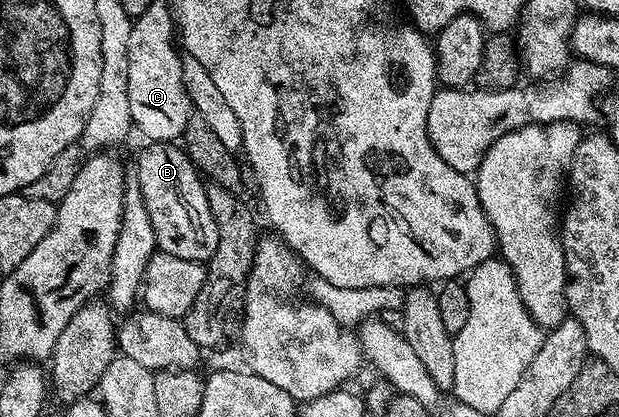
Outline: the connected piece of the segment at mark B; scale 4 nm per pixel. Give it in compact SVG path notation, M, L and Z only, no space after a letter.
M152 141L148 148L134 160L138 185L142 189L142 201L146 201L146 213L150 213L150 225L154 225L154 237L159 250L167 255L182 257L186 261L207 264L214 249L218 249L218 225L214 213L210 213L208 189L196 166L183 146L172 141Z

